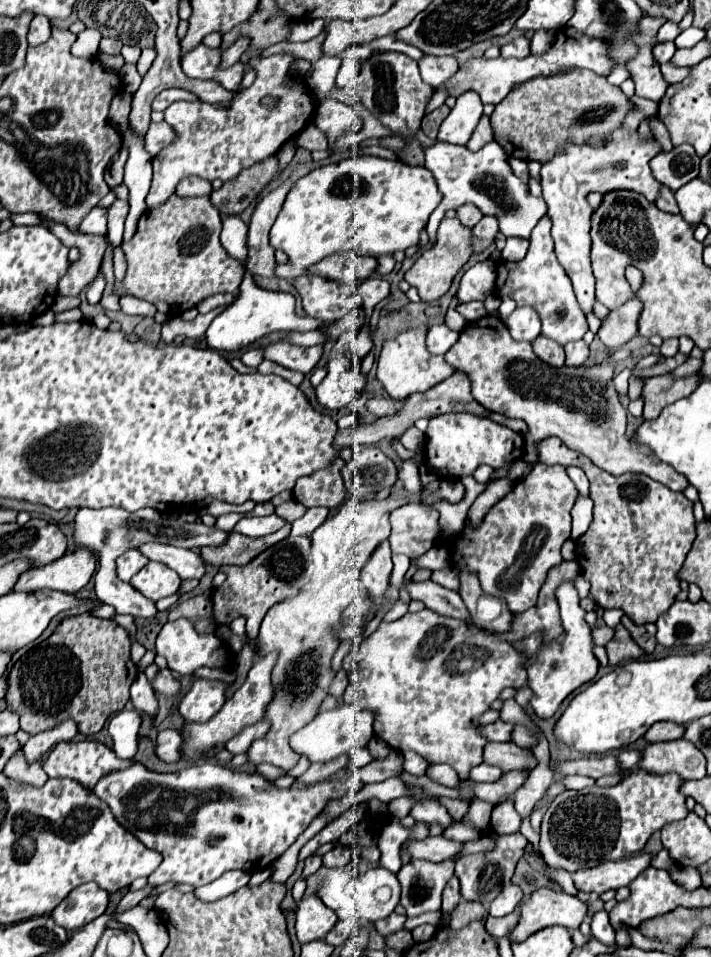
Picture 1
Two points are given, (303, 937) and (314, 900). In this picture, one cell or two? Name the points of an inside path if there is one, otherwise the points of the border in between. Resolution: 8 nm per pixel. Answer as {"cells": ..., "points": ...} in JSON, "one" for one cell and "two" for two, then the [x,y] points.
{"cells":"one","points":[[305,917]]}

